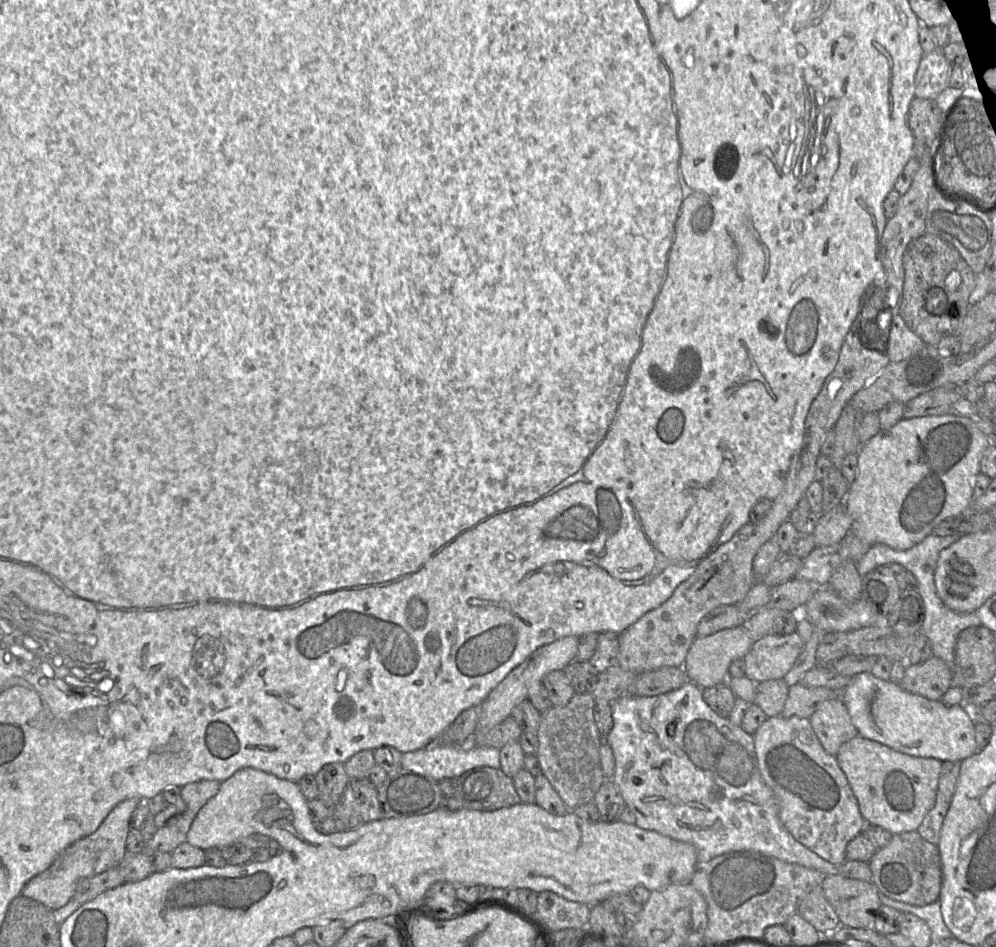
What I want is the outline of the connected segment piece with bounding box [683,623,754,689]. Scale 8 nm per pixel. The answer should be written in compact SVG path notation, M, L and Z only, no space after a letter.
M744 625L727 628L711 635L697 637L686 654L683 669L689 682L701 689L725 683L729 674L729 667L734 660L743 659L749 652L754 640Z

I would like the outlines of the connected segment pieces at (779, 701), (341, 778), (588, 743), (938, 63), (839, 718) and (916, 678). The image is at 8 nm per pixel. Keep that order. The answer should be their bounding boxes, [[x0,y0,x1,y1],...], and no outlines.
[[753,679,789,718],[315,762,351,807],[536,693,607,810],[915,49,950,100],[809,698,858,756],[899,655,953,700]]

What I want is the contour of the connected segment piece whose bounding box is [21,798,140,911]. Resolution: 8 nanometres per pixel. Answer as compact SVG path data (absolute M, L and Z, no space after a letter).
M128 798L119 802L95 832L69 845L45 871L29 880L21 895L55 911L72 899L79 880L118 867L126 856L125 842L130 829L129 819L139 803L138 798Z

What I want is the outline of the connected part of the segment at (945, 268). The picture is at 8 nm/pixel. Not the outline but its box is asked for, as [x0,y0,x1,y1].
[898,234,976,346]

